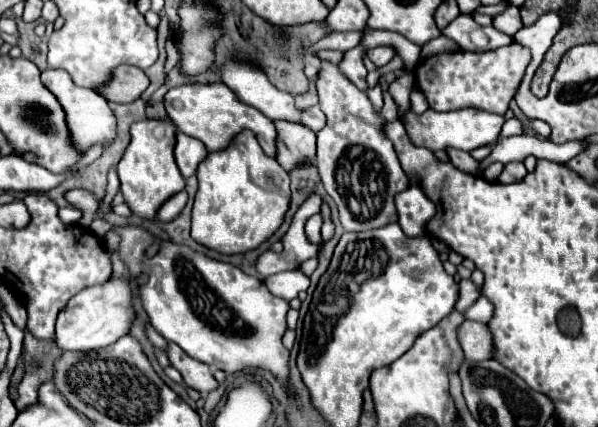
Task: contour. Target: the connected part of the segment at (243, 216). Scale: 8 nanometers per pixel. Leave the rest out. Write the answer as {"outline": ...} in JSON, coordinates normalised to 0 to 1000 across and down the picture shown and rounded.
{"outline":[[[406,307],[403,316],[396,316],[396,326],[390,326],[380,349],[349,358],[346,372],[329,396],[329,419],[333,419],[333,443],[323,480],[319,555],[333,574],[373,597],[400,597],[430,583],[470,532],[487,475],[480,400],[460,372],[440,363],[436,340],[430,335],[420,307]]]}

